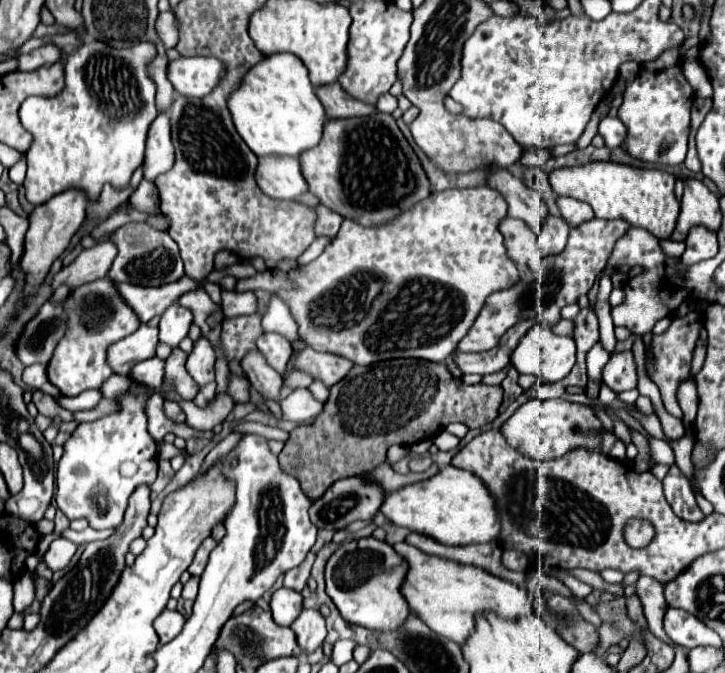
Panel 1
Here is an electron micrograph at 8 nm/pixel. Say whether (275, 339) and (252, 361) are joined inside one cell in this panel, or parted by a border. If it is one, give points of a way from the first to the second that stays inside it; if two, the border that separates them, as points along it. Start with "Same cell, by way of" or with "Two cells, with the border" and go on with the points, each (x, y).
Two cells, with the border (256, 349), (259, 349), (259, 352), (269, 363), (269, 366), (276, 370), (279, 376), (283, 377)

